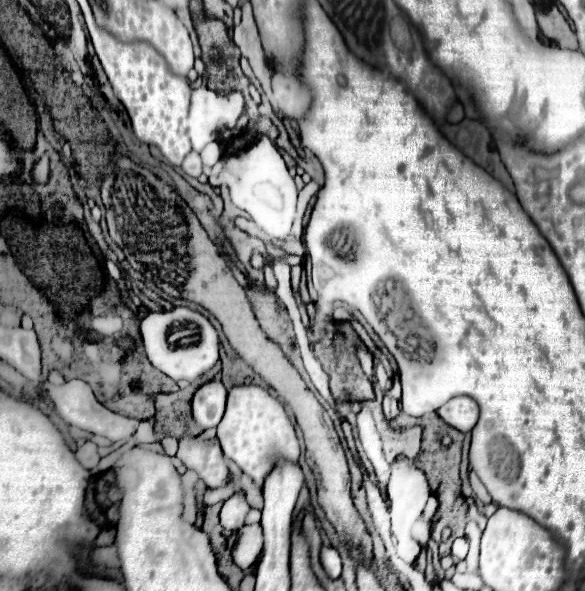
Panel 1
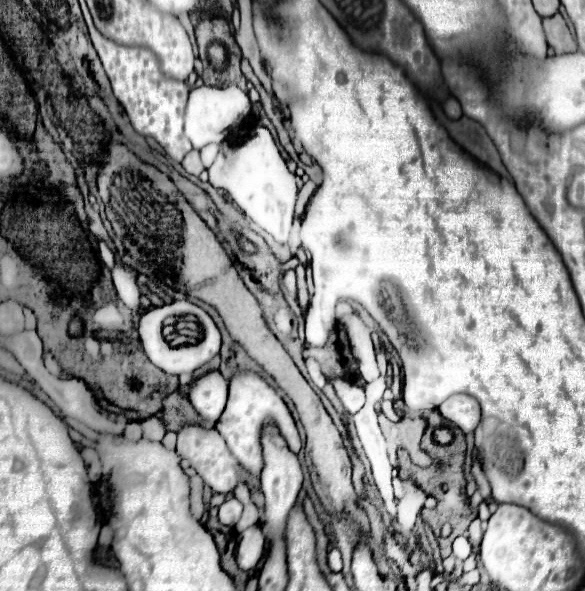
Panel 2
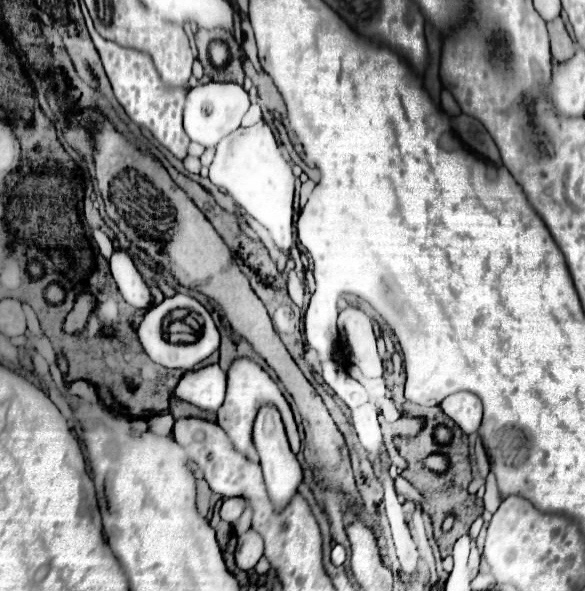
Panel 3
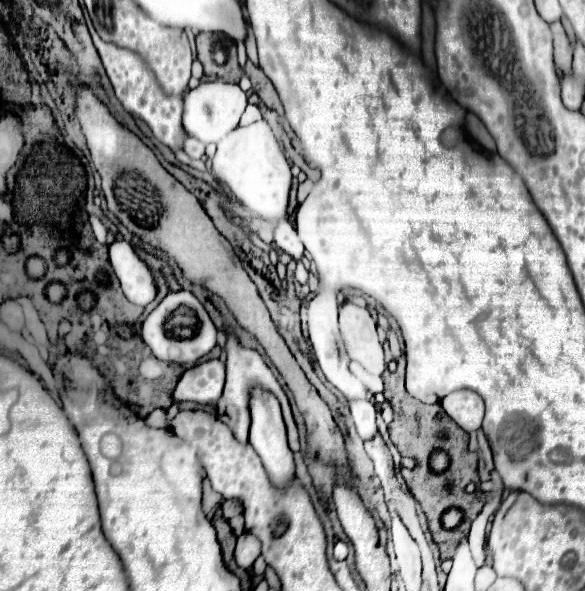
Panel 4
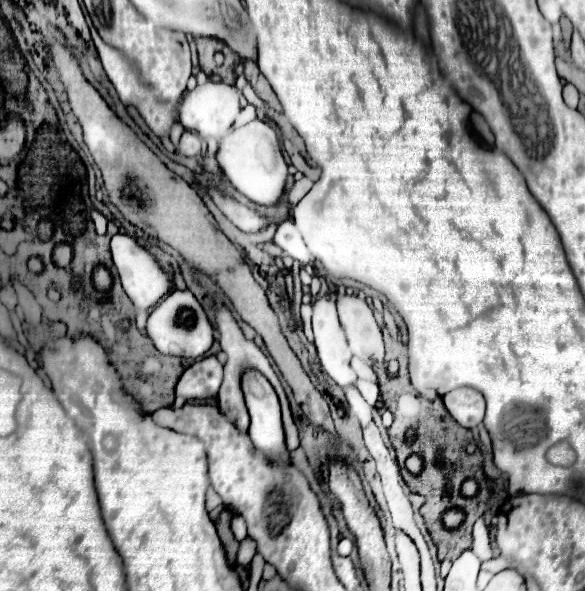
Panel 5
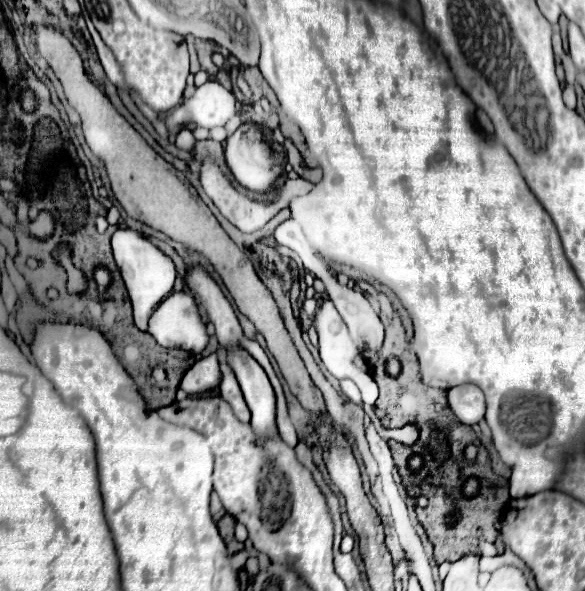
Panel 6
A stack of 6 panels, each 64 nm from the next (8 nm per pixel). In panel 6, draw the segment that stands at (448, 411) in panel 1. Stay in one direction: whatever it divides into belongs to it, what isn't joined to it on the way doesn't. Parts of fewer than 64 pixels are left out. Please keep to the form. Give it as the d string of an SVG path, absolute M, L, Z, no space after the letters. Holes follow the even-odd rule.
M462 384L462 386L450 388L448 406L454 412L454 416L466 426L478 424L486 412L484 394L478 386L472 386L472 384Z

